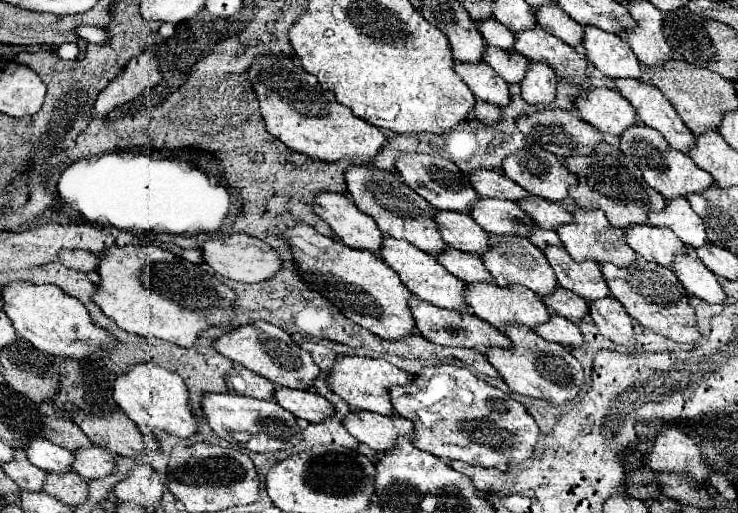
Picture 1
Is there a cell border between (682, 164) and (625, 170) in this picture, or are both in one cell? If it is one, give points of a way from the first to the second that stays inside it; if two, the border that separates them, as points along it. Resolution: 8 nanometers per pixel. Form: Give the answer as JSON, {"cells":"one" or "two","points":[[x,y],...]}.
{"cells":"two","points":[[619,147],[624,152],[624,155],[640,168],[644,181],[652,189],[660,193],[664,199],[667,199],[667,201]]}

